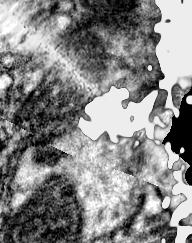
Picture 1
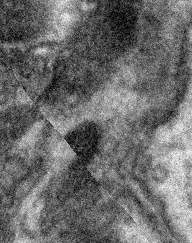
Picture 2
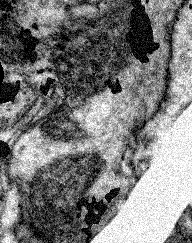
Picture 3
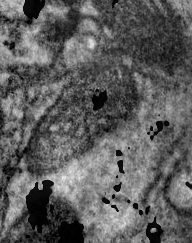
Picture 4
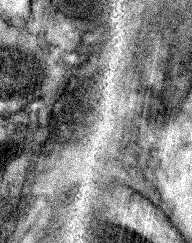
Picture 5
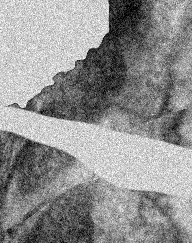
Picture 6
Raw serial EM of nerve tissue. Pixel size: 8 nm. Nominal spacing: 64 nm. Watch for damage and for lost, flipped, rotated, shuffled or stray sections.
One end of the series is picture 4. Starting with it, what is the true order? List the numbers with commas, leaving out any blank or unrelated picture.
4, 1, 6, 3, 2, 5

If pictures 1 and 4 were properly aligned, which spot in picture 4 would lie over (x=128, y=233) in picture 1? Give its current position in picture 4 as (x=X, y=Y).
(x=128, y=232)

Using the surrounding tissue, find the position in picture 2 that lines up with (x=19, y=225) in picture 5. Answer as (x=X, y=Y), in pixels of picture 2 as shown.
(x=33, y=188)

